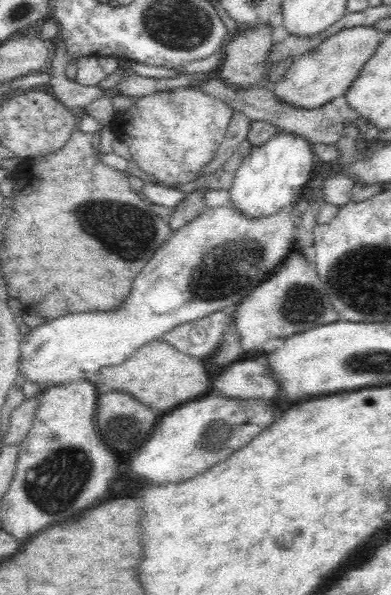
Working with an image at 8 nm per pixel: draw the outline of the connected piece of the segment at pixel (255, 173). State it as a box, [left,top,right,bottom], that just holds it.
[230,134,316,218]

